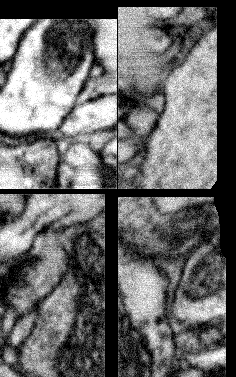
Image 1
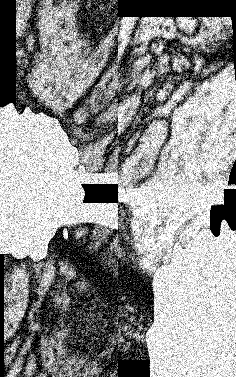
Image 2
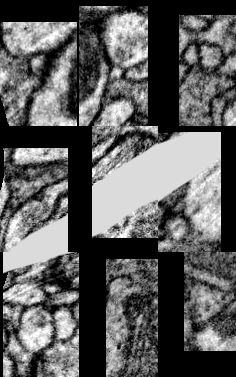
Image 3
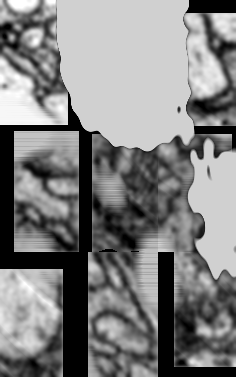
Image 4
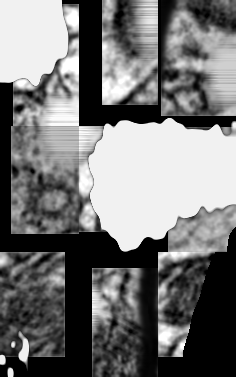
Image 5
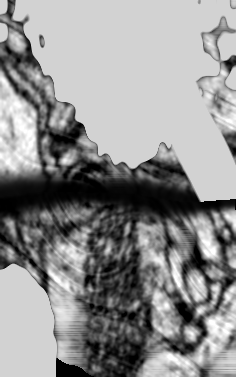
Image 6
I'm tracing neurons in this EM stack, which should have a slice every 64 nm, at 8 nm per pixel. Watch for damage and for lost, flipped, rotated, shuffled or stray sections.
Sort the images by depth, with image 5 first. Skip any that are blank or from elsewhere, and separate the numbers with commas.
5, 2, 4, 1, 6, 3

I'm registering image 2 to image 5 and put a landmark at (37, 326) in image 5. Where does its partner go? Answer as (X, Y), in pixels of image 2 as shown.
(91, 329)

